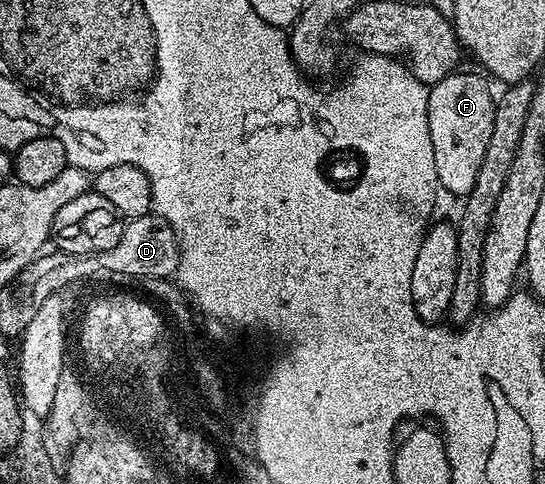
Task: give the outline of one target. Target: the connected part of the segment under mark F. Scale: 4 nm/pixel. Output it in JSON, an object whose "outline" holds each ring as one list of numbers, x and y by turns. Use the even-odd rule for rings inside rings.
{"outline":[[454,70,447,78,429,88,429,113,427,122,431,126,431,146,435,150,435,174,437,183,453,196,464,198,479,178,479,166,483,166,483,154,487,154,487,142,491,142,491,130,495,130,495,92,489,89,490,81,480,71,461,72]]}

